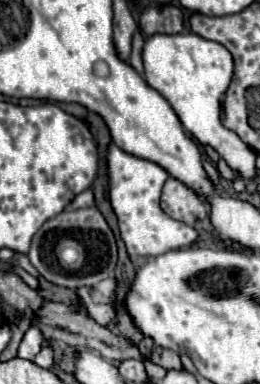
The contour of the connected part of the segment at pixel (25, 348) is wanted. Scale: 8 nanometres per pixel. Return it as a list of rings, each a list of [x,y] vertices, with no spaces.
[[[30,327],[20,343],[20,349],[18,349],[18,357],[20,359],[28,359],[32,361],[34,355],[42,349],[42,333],[36,329],[36,327]]]

